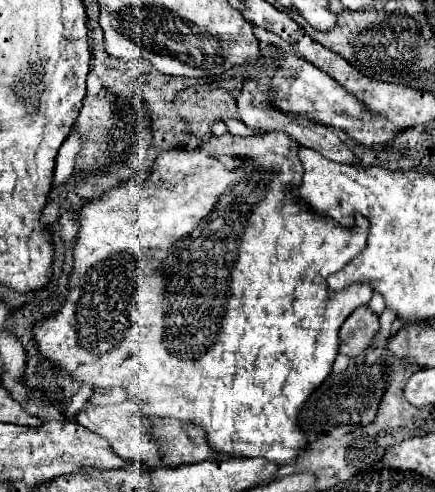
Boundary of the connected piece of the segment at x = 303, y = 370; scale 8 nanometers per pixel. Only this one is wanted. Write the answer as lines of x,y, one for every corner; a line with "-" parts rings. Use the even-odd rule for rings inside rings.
259,132
255,136
233,136
223,134
221,138
211,138
205,146
195,150
171,150
163,152
155,162
159,162
159,168
153,170
147,178
141,178
141,174
129,178
121,186
115,186
107,190
101,198
85,200
79,210
79,232
75,238
75,254
73,254
73,272
69,276
69,294
61,306
59,312
53,316
47,316
39,320
33,326
33,336
41,354
41,360
49,362
51,368
65,370
73,380
89,384
93,390
97,388
115,388
121,386
127,392
127,400
121,404
105,404
97,406
93,402
87,402
83,410
75,414
75,420
83,424
85,428
105,436
111,444
111,448
129,462
139,462
143,468
153,470
161,466
159,460
163,460
161,444
151,434
153,422
151,418
179,418
185,422
193,422
195,426
205,430
207,444
223,456
247,456
255,458
261,456
269,462
273,462
277,468
285,466
289,460
305,454
309,450
307,434
299,428
299,412
303,404
309,400
309,396
323,384
323,380
329,376
331,366
339,354
339,328
347,320
347,316
359,308
361,304
367,304
371,300
373,290
367,284
355,284
353,288
347,288
345,292
329,294
327,290
327,276
341,270
351,258
355,258
365,246
369,236
369,222
363,216
357,216
357,228
345,230
337,224
329,224
329,220
321,220
321,216
313,216
305,204
299,200
289,200
287,192
289,188
297,186
301,182
301,160
297,156
299,142
283,132
-
209,154
237,154
247,156
251,162
243,168
237,168
233,172
227,172
225,166
221,166
215,158

